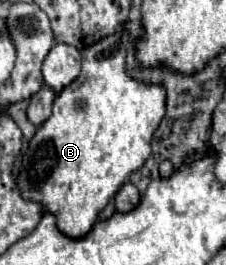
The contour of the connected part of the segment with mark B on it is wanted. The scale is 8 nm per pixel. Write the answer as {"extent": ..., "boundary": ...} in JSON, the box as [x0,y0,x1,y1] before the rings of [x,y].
{"extent":[17,23,167,237],"boundary":[[[121,23],[113,35],[107,35],[107,37],[99,39],[97,43],[93,43],[91,47],[87,47],[87,49],[81,51],[81,73],[79,73],[79,77],[77,77],[71,85],[67,85],[67,87],[55,97],[53,115],[37,129],[35,137],[33,137],[31,143],[29,143],[27,153],[25,153],[25,157],[23,157],[23,169],[21,169],[19,175],[17,175],[17,185],[19,185],[21,193],[23,193],[23,197],[33,199],[33,201],[39,201],[39,203],[45,205],[45,211],[47,211],[47,213],[55,213],[55,217],[59,217],[59,229],[63,229],[63,233],[71,233],[71,237],[83,237],[83,233],[89,233],[91,227],[93,227],[95,221],[97,221],[99,211],[107,205],[107,201],[119,191],[119,187],[129,179],[129,175],[147,161],[147,157],[151,155],[151,137],[153,137],[153,133],[157,131],[157,127],[159,127],[159,123],[161,123],[161,117],[165,115],[165,99],[167,99],[165,87],[163,87],[163,85],[155,85],[155,83],[135,81],[135,79],[131,79],[131,77],[127,75],[127,71],[125,71],[125,57],[127,57],[127,49],[125,49],[125,47],[127,47],[127,41],[129,41],[129,31],[125,29],[125,23]]]}

